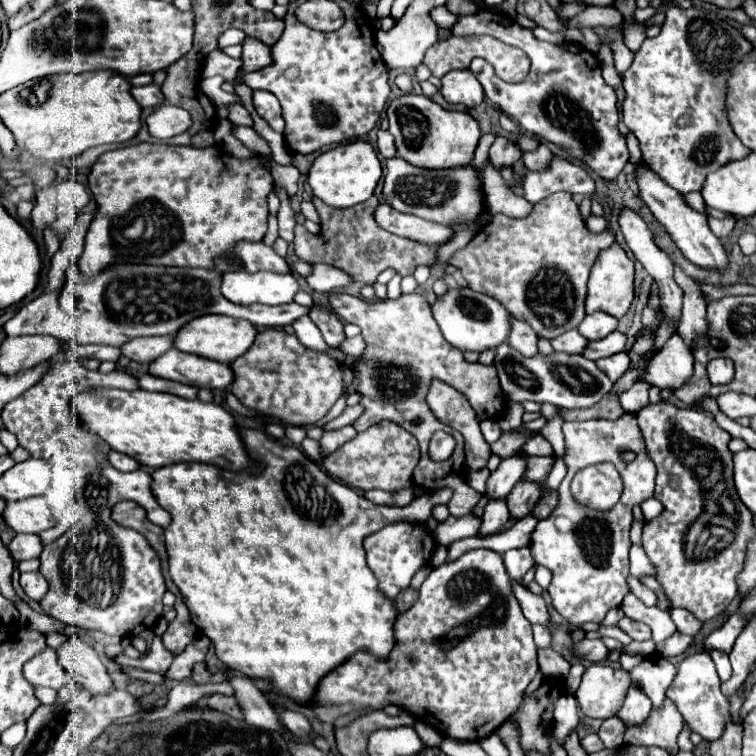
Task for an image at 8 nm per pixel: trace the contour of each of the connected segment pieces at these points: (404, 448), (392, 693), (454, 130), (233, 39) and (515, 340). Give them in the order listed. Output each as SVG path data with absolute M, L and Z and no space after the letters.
M384 420L370 426L364 432L358 432L356 438L334 450L324 460L324 468L330 476L356 490L366 492L378 488L378 490L396 492L413 485L412 474L419 458L420 451L416 438L410 432L404 432L400 424L392 420Z
M486 548L468 550L458 560L442 564L440 572L432 572L420 586L416 604L398 614L394 634L396 646L390 660L378 662L368 656L368 652L356 652L352 660L344 662L320 682L320 696L316 696L316 704L312 704L320 720L334 722L338 716L362 706L382 708L386 704L396 704L412 712L416 720L432 722L444 738L450 736L474 742L494 732L516 712L526 686L538 672L538 648L532 640L532 626L524 620L502 556Z
M402 94L386 108L390 134L394 136L398 156L420 168L454 168L468 164L474 156L480 128L478 122L464 112L448 112L428 96Z
M230 28L230 30L226 30L226 32L220 36L218 46L220 46L220 48L226 48L226 46L232 46L232 44L242 44L244 38L246 38L244 32L240 32L238 28Z
M512 318L512 332L508 336L508 344L528 358L538 354L538 336L532 332L528 324L514 318Z

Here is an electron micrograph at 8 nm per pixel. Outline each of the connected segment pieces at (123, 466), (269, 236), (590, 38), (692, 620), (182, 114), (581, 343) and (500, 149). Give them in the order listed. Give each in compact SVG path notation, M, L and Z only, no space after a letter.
M114 450L108 454L108 460L110 460L118 470L122 470L122 472L132 472L132 470L138 470L138 468L140 468L140 464L138 464L136 460L132 460L132 458L126 456L126 454L114 452Z
M270 214L270 218L268 218L268 229L263 238L263 242L269 246L272 246L278 237L277 218L276 216L272 216L272 214Z
M580 28L580 30L582 30L582 34L586 36L586 48L596 54L598 48L600 48L600 38L598 38L598 34L596 34L592 28Z
M672 608L670 616L672 616L678 632L682 632L682 634L694 636L702 628L702 622L694 614L690 614L686 608Z
M160 106L156 108L148 118L148 132L152 136L158 136L160 140L166 140L170 136L178 136L192 124L190 114L178 106Z
M568 330L568 332L564 332L564 336L558 336L556 340L552 340L552 346L558 352L582 354L586 350L586 346L588 346L588 340L578 330Z
M496 136L492 148L490 148L490 160L496 168L500 166L512 166L514 162L518 162L524 156L524 150L518 146L518 142L512 142L504 136Z

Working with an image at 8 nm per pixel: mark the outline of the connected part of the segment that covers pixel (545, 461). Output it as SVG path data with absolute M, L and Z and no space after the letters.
M528 456L528 468L526 468L526 480L532 480L532 482L540 482L544 486L546 482L546 476L554 464L554 458L548 456L548 458L534 458L534 456Z

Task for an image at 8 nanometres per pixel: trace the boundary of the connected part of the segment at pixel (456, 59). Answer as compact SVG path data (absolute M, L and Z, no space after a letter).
M450 36L446 40L436 40L436 44L432 44L426 54L424 54L424 64L430 68L432 76L436 78L442 78L444 74L448 74L450 70L456 70L456 68L468 68L472 58L484 58L488 60L490 64L494 64L494 68L498 70L498 76L506 82L520 82L524 80L524 76L528 76L528 68L530 68L530 60L528 56L524 56L522 50L514 48L514 46L508 46L492 36L466 36L466 38L456 38L456 36Z

